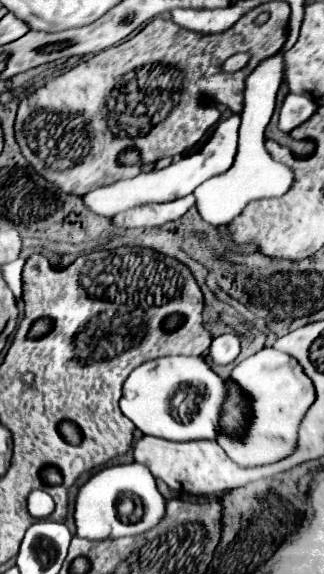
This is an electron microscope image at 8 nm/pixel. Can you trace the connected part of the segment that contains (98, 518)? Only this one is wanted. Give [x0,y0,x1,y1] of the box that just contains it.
[76,463,166,539]

